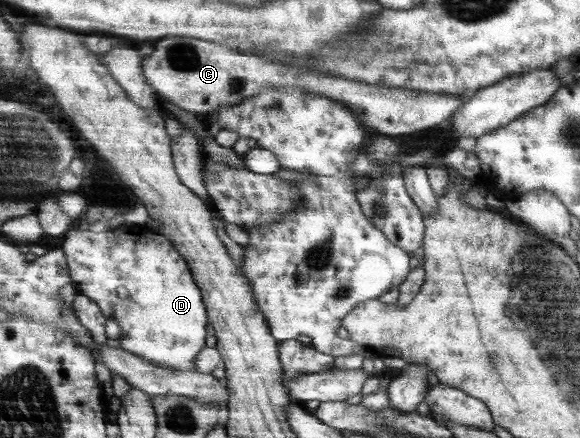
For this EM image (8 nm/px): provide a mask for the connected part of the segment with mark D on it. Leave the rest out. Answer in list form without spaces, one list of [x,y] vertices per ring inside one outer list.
[[[125,223],[114,229],[109,229],[106,232],[95,232],[79,229],[78,225],[71,228],[58,244],[61,244],[65,255],[68,256],[68,264],[70,265],[71,283],[74,285],[77,293],[87,295],[102,309],[107,319],[115,320],[121,326],[122,332],[120,335],[120,347],[127,351],[133,352],[135,355],[141,356],[143,359],[149,360],[151,363],[156,363],[159,367],[167,367],[173,371],[196,371],[196,361],[198,355],[207,347],[207,325],[210,324],[208,318],[208,307],[204,302],[204,294],[201,291],[199,284],[196,282],[192,268],[189,267],[188,260],[177,251],[175,244],[169,241],[168,237],[161,235],[151,229],[135,231],[135,227],[129,227],[129,235],[127,235],[127,226]]]

